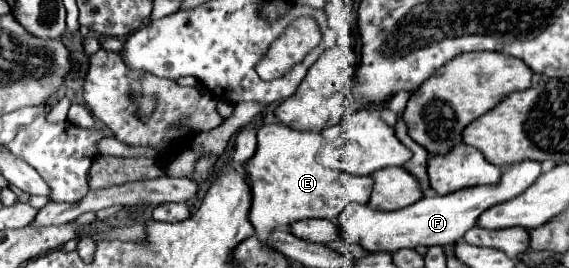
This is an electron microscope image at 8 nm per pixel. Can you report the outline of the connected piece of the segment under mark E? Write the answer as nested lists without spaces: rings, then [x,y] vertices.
[[[264,125],[258,131],[258,149],[256,149],[256,155],[246,165],[246,175],[252,179],[250,183],[254,189],[250,221],[256,229],[256,237],[260,243],[266,245],[266,233],[274,231],[274,227],[288,227],[298,219],[312,219],[312,217],[334,219],[334,215],[338,215],[338,211],[342,211],[342,207],[346,207],[346,203],[350,201],[358,201],[360,205],[368,203],[370,199],[368,187],[372,189],[374,185],[372,177],[350,175],[344,171],[322,167],[316,161],[318,147],[320,147],[320,133],[316,131],[296,131],[286,125]]]

